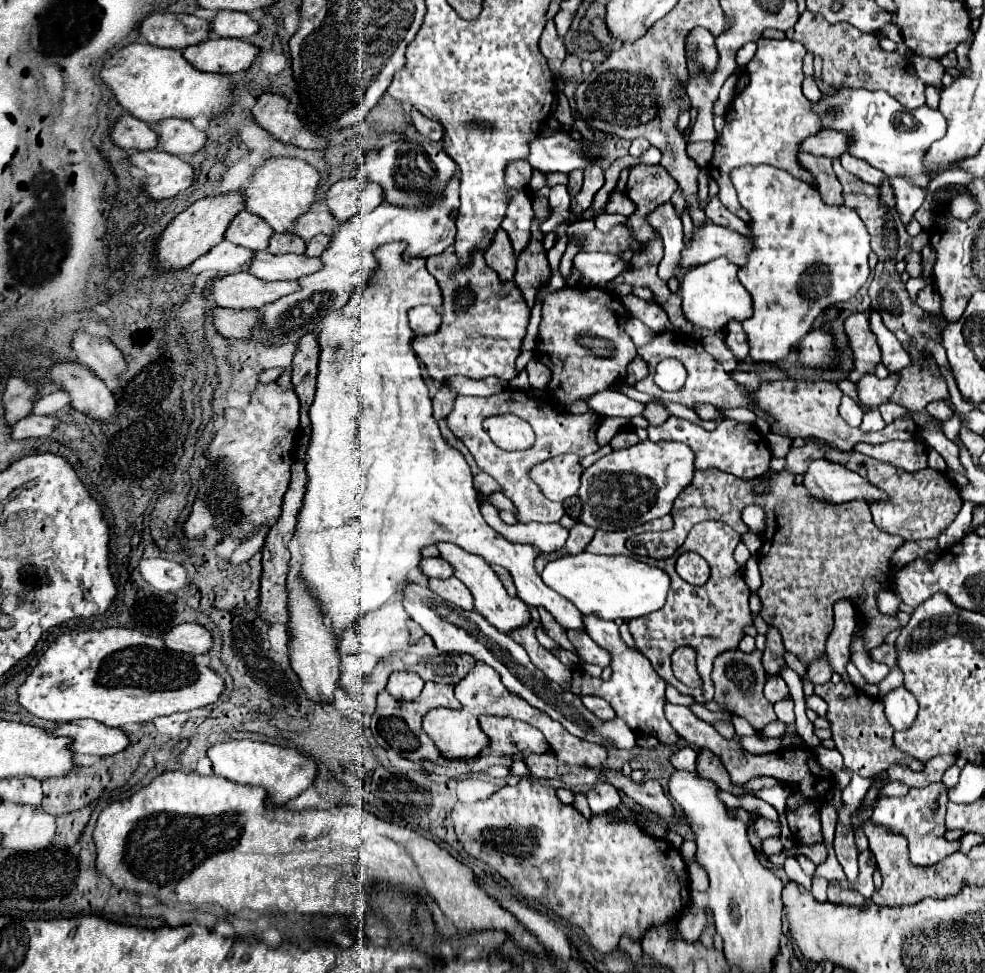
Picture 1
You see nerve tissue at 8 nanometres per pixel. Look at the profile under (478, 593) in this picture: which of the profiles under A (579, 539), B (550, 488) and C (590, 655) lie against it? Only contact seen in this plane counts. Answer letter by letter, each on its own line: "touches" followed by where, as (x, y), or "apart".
A: apart
B: apart
C: apart

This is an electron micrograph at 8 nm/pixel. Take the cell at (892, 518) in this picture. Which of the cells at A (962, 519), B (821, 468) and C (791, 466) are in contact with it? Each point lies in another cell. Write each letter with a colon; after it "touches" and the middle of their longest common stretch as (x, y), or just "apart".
A: touches (954, 518)
B: touches (861, 478)
C: touches (821, 449)

